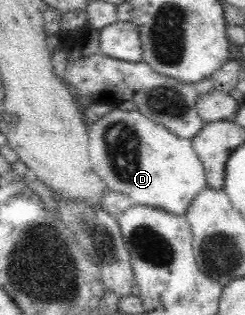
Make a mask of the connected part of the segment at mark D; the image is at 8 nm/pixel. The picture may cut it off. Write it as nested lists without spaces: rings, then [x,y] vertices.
[[[127,105],[114,107],[97,122],[87,124],[87,129],[88,154],[95,173],[108,189],[126,194],[133,205],[153,206],[184,215],[193,199],[208,185],[205,168],[192,148],[191,140],[175,136],[169,129],[149,120],[135,108]]]

